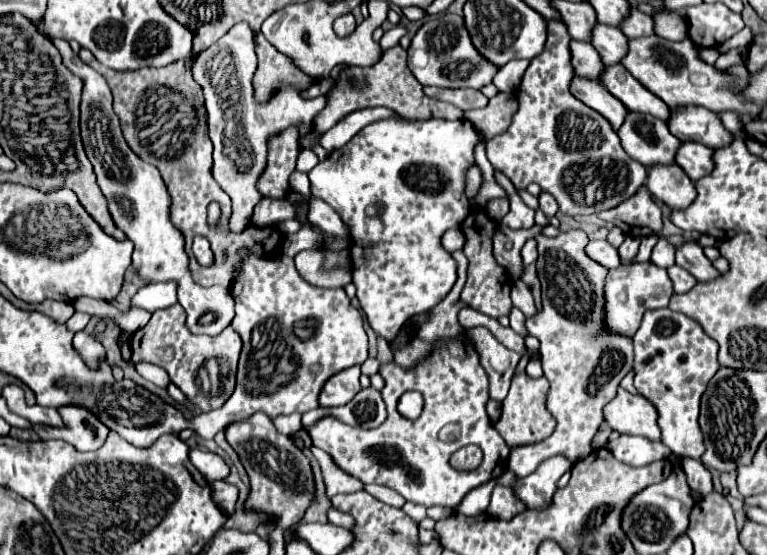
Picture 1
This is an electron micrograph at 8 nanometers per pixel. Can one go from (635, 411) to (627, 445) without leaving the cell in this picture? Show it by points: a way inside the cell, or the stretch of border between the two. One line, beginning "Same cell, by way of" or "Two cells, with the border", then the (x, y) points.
Two cells, with the border (621, 433), (636, 436), (644, 436), (644, 438), (648, 438), (648, 440), (653, 440), (654, 442), (661, 441)

